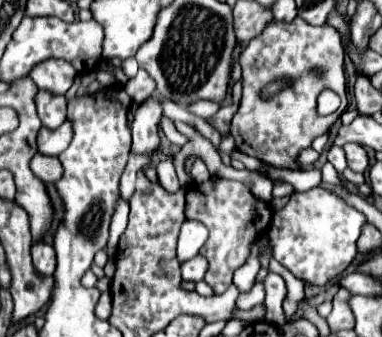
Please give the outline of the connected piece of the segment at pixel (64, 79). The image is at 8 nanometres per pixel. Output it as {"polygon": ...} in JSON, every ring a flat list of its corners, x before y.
{"polygon":[[46,59,40,65,34,65,30,77,38,85,38,89,46,89,56,95,64,95,70,87,78,71,62,59]]}

